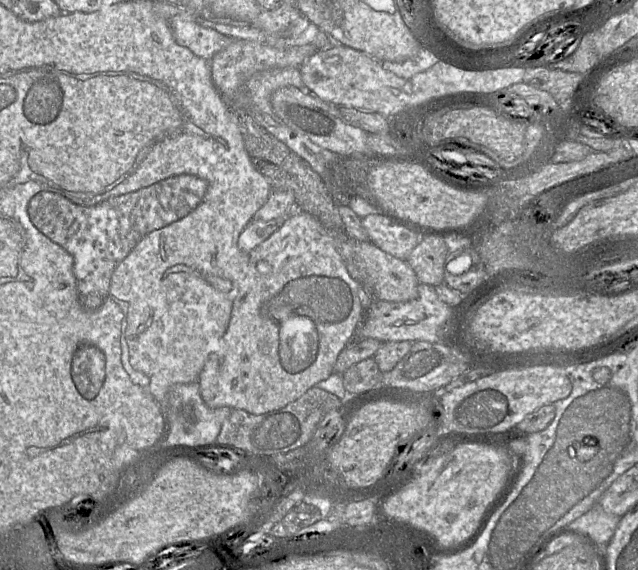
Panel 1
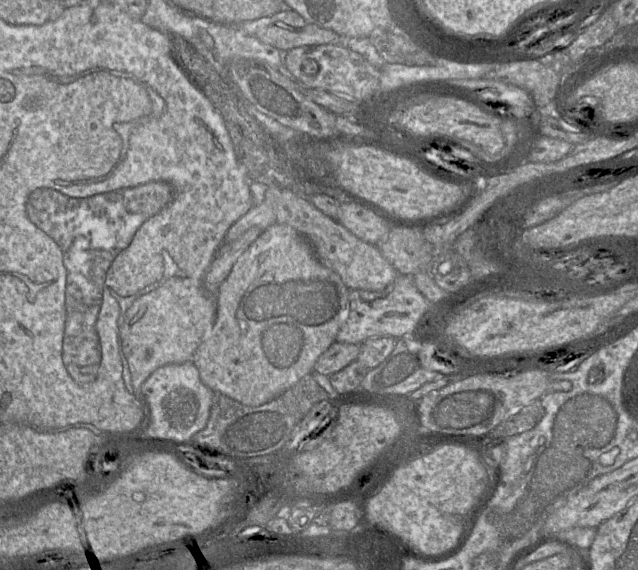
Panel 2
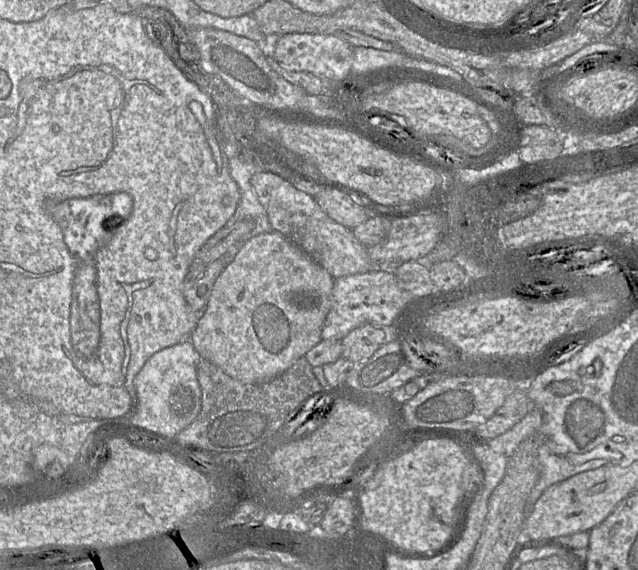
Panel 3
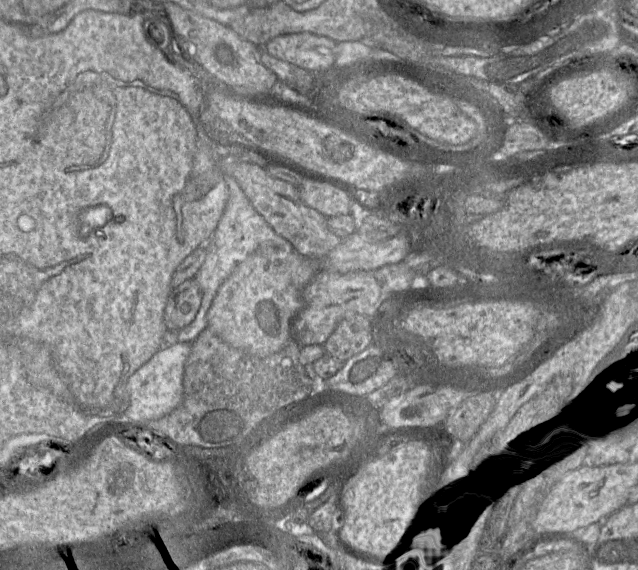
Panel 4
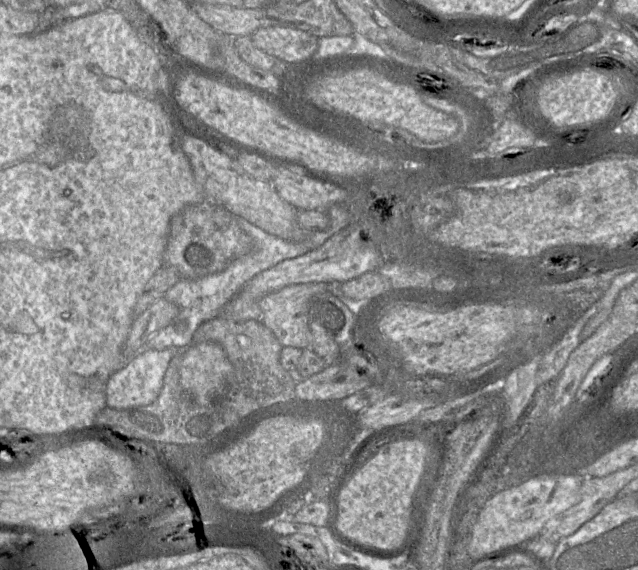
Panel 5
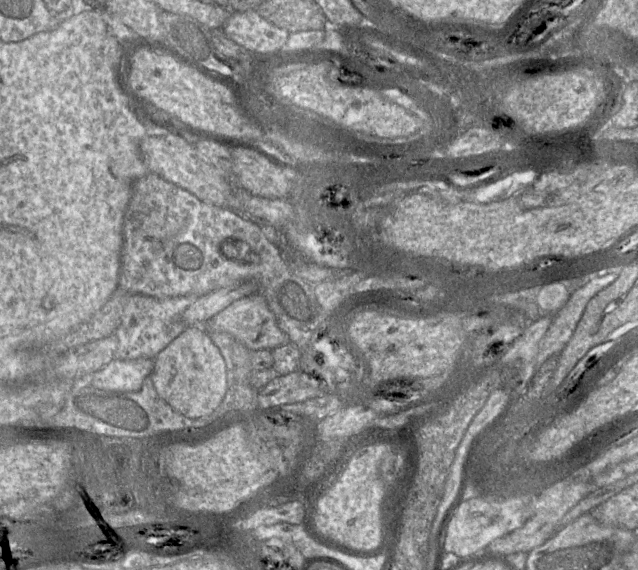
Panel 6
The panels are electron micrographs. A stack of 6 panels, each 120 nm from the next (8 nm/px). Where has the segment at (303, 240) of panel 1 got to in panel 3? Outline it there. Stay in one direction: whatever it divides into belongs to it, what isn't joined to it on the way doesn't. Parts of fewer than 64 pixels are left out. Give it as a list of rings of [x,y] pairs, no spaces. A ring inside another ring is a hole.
[[[277,231],[247,240],[234,260],[216,279],[205,312],[189,340],[201,358],[230,377],[248,384],[262,384],[277,377],[321,340],[322,327],[332,305],[335,279],[301,247]]]

